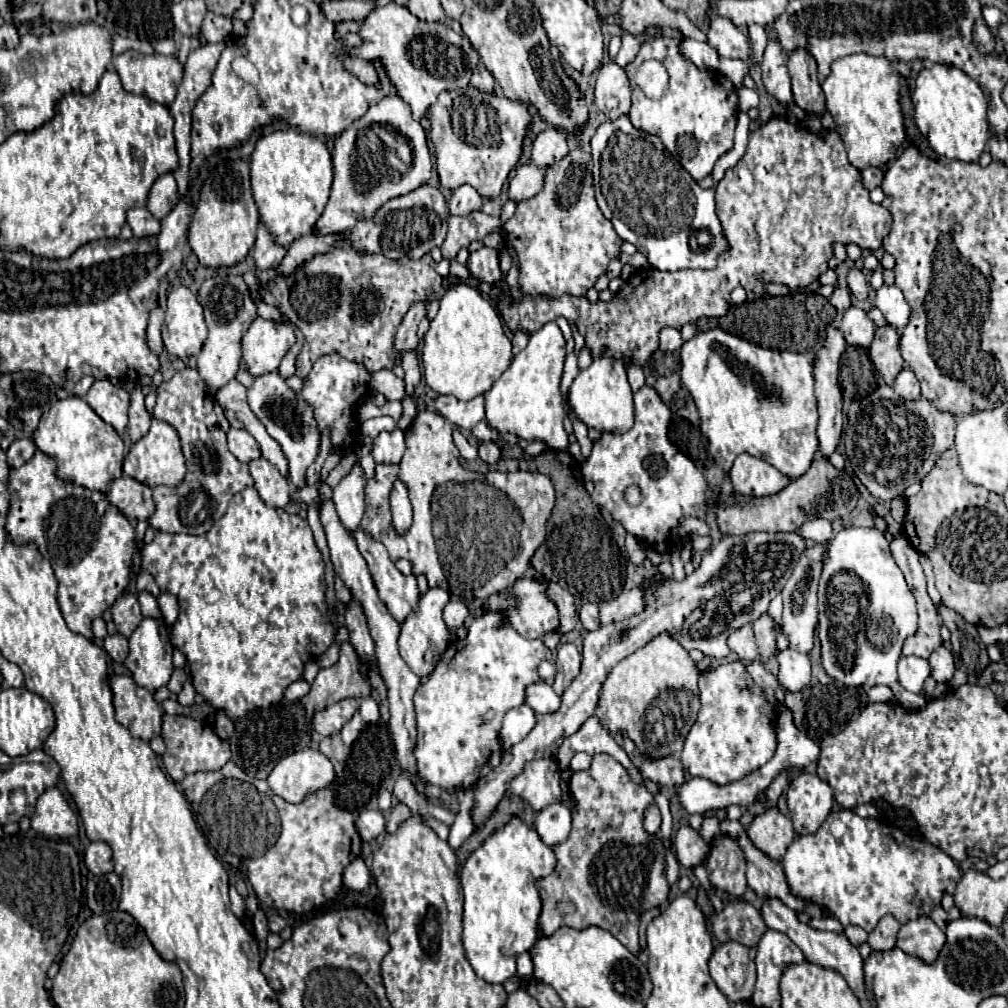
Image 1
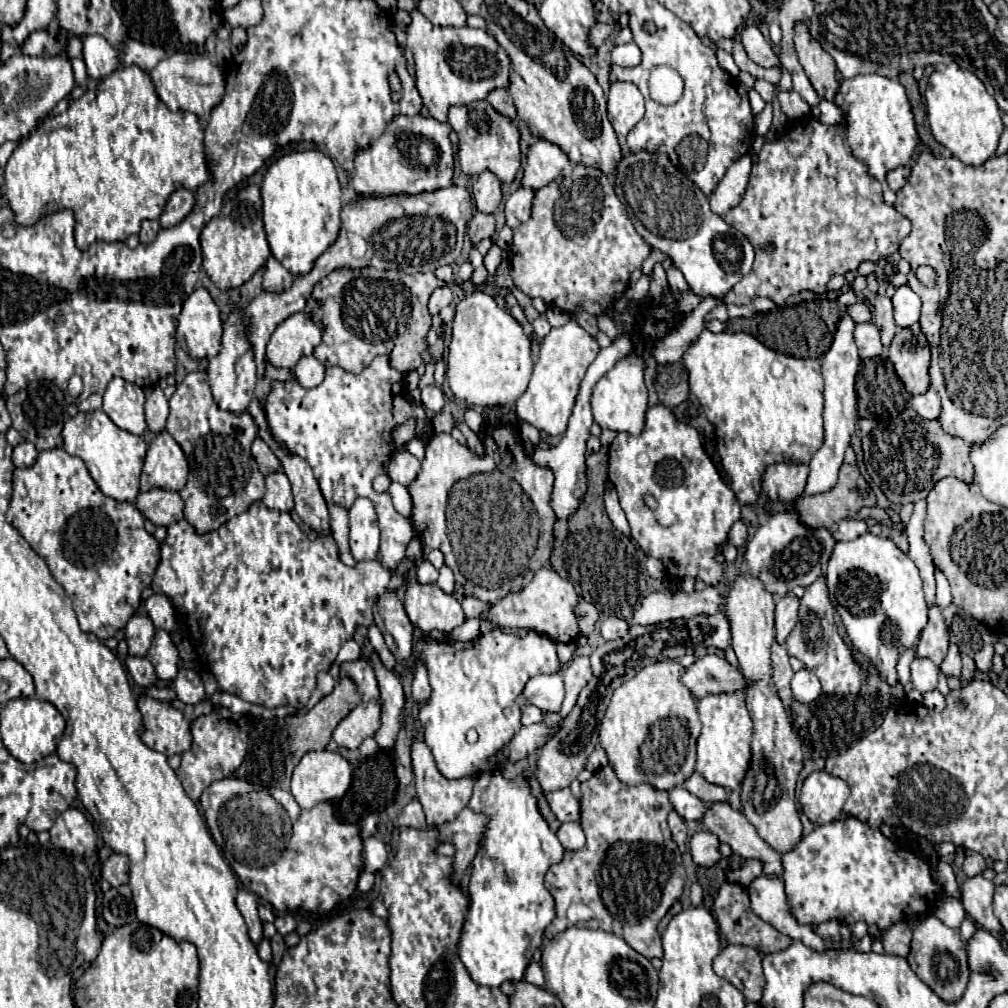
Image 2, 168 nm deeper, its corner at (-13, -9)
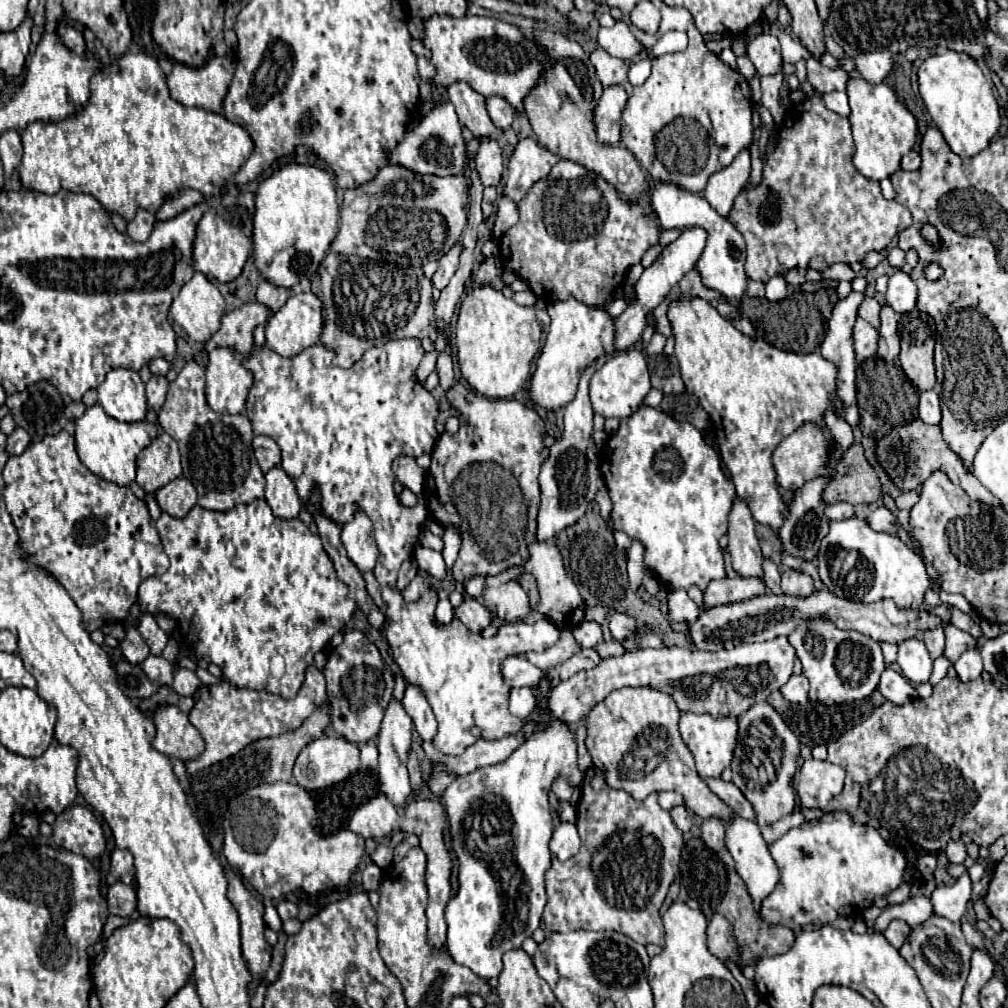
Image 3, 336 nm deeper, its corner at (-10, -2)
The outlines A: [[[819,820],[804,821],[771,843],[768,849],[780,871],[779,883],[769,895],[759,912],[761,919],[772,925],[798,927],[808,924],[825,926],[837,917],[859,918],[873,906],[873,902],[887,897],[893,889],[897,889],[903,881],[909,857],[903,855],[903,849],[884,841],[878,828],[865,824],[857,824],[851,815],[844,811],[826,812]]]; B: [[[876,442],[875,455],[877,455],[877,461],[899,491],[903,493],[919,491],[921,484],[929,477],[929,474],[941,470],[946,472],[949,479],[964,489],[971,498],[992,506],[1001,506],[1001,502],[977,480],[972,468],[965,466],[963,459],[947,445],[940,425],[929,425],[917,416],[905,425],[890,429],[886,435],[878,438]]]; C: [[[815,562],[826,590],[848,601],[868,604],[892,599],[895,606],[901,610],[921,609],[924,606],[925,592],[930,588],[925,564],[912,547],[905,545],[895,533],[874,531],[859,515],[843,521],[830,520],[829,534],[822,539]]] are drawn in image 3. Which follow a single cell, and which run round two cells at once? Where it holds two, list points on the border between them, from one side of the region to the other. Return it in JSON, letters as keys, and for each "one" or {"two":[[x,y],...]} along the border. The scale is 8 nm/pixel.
{"A":"one","B":"one","C":"one"}

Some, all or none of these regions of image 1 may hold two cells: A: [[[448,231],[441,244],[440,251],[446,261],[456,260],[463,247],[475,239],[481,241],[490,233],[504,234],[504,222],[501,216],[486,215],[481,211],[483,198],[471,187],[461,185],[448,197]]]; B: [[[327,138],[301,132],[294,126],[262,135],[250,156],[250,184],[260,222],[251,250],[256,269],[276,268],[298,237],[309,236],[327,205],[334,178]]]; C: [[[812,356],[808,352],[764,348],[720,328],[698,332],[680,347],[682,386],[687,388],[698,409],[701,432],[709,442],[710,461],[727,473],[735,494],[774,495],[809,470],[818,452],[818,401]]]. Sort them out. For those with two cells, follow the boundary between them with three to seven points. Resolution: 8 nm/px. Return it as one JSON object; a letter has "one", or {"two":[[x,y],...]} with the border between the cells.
{"A":{"two":[[480,210],[474,210],[465,216],[449,215]]},"B":{"two":[[260,222],[264,224],[277,242],[287,248]]},"C":{"two":[[727,473],[734,459],[742,451],[747,451],[751,455],[761,456],[789,480]]}}

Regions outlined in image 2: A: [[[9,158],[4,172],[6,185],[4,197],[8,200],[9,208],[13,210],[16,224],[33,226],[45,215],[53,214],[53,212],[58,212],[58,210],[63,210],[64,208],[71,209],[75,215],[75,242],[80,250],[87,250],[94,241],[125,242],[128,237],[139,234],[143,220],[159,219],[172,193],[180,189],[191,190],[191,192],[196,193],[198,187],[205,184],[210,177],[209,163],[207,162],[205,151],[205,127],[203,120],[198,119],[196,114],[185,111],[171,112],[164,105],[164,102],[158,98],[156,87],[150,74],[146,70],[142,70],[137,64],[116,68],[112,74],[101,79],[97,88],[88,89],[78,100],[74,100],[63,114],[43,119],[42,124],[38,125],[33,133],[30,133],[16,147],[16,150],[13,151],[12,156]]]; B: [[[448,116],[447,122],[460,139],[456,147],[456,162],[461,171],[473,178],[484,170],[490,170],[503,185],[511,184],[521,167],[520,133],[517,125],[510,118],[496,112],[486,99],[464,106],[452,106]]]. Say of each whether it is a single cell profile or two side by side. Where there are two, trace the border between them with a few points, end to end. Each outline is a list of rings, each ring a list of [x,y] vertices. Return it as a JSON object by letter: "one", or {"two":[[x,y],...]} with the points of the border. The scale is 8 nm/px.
{"A":"one","B":"one"}

